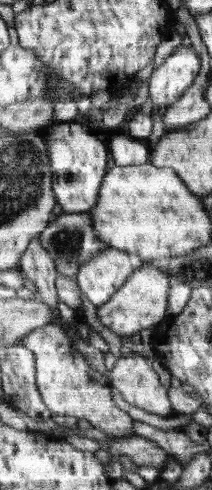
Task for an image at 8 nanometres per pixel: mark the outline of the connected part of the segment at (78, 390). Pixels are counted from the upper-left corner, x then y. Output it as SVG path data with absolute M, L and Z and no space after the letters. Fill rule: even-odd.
M49 323L34 329L22 341L25 348L29 349L36 360L36 385L41 393L45 405L51 414L73 416L84 419L91 425L111 437L129 438L135 433L135 420L133 417L119 409L111 395L111 383L106 375L95 371L83 353L79 353L71 345L67 326L62 323Z

